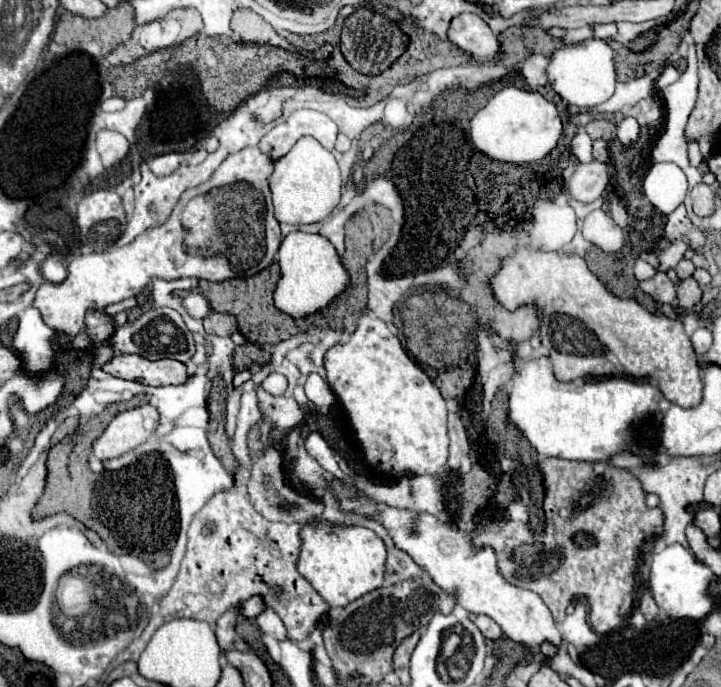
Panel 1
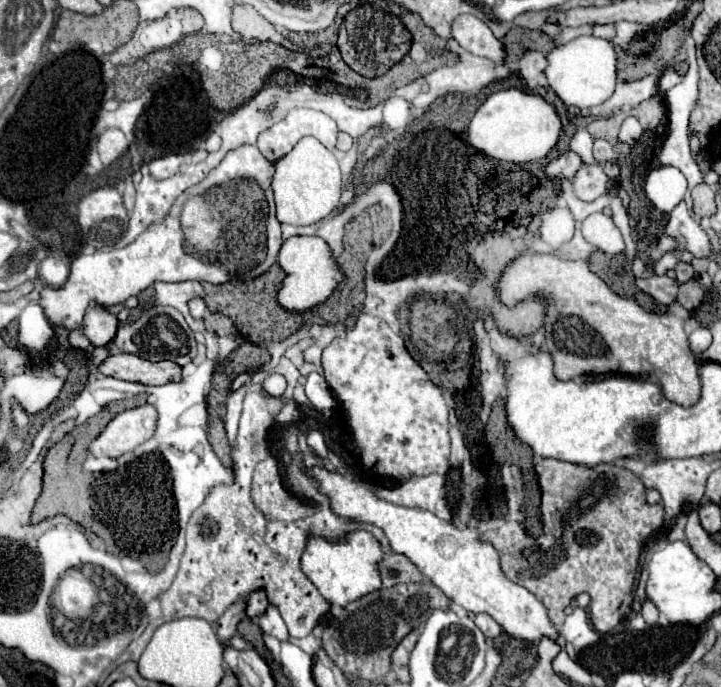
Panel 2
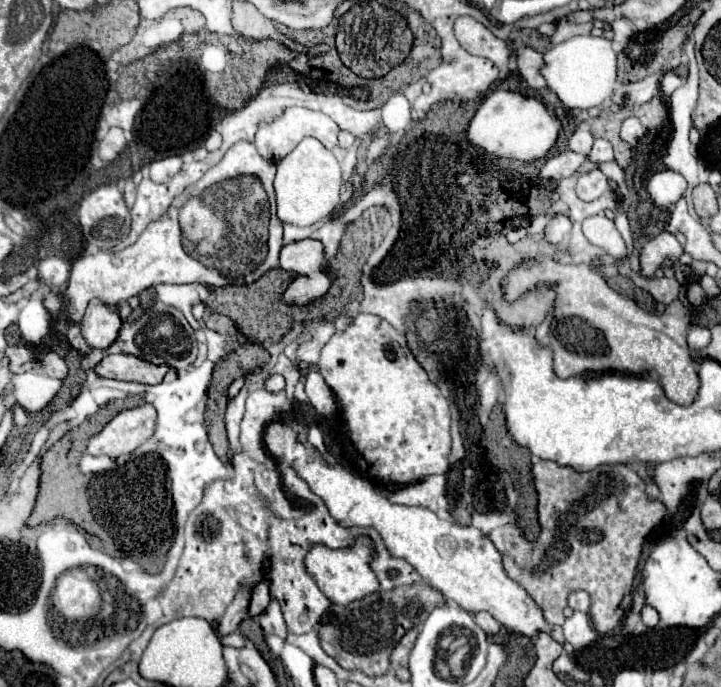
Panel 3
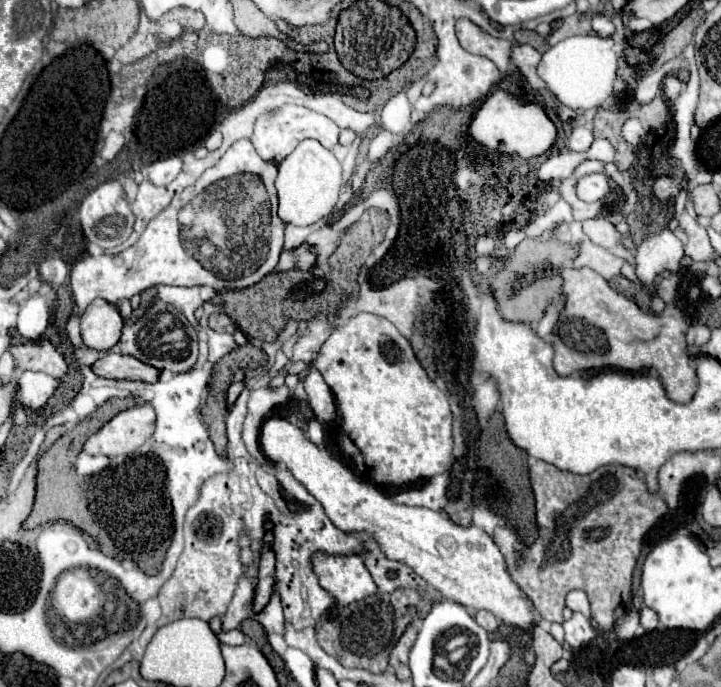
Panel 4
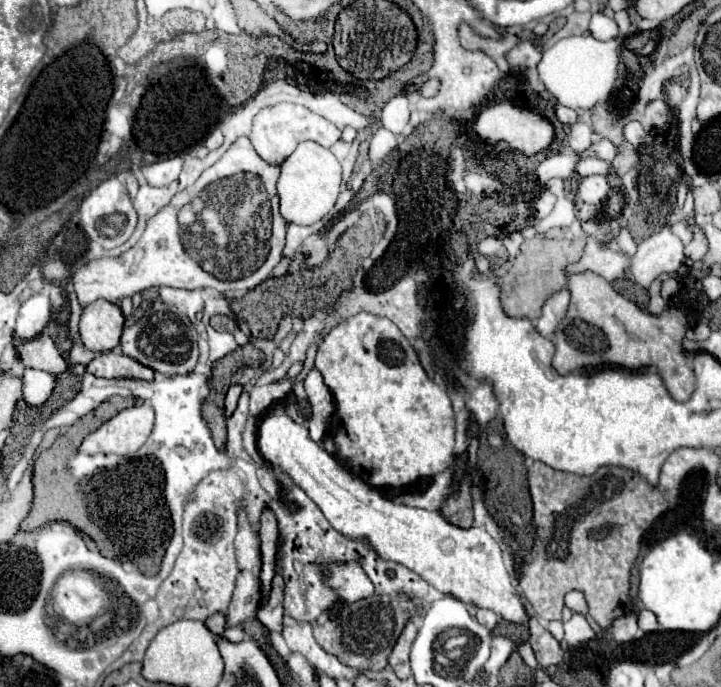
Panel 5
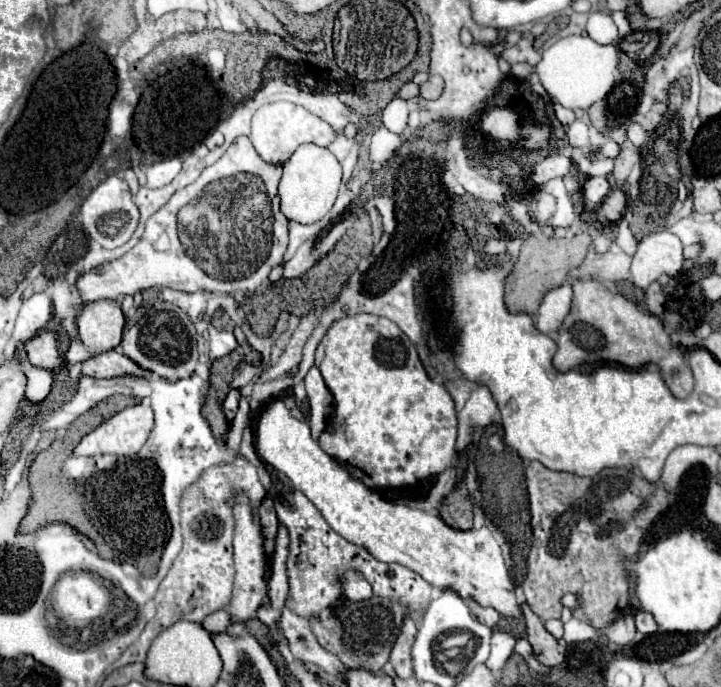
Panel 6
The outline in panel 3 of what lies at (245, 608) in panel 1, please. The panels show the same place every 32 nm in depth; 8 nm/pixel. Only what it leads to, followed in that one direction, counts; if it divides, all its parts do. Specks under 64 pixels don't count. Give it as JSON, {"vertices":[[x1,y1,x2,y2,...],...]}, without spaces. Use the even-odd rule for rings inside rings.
{"vertices":[[260,582,252,590,252,602,250,602,250,616,258,616,264,612,264,608,270,602,270,582]]}

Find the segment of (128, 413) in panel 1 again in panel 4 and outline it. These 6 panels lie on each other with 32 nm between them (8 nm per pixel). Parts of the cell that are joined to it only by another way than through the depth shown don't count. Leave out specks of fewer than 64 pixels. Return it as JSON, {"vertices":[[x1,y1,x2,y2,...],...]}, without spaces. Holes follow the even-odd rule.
{"vertices":[[150,404,128,408,106,422,94,432,82,446,86,454,106,456,130,456,134,454,154,432,154,408]]}

